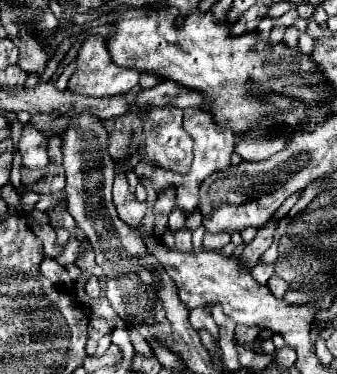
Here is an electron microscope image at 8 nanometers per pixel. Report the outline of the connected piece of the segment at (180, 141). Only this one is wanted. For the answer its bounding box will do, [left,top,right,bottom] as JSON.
[105,105,193,173]

